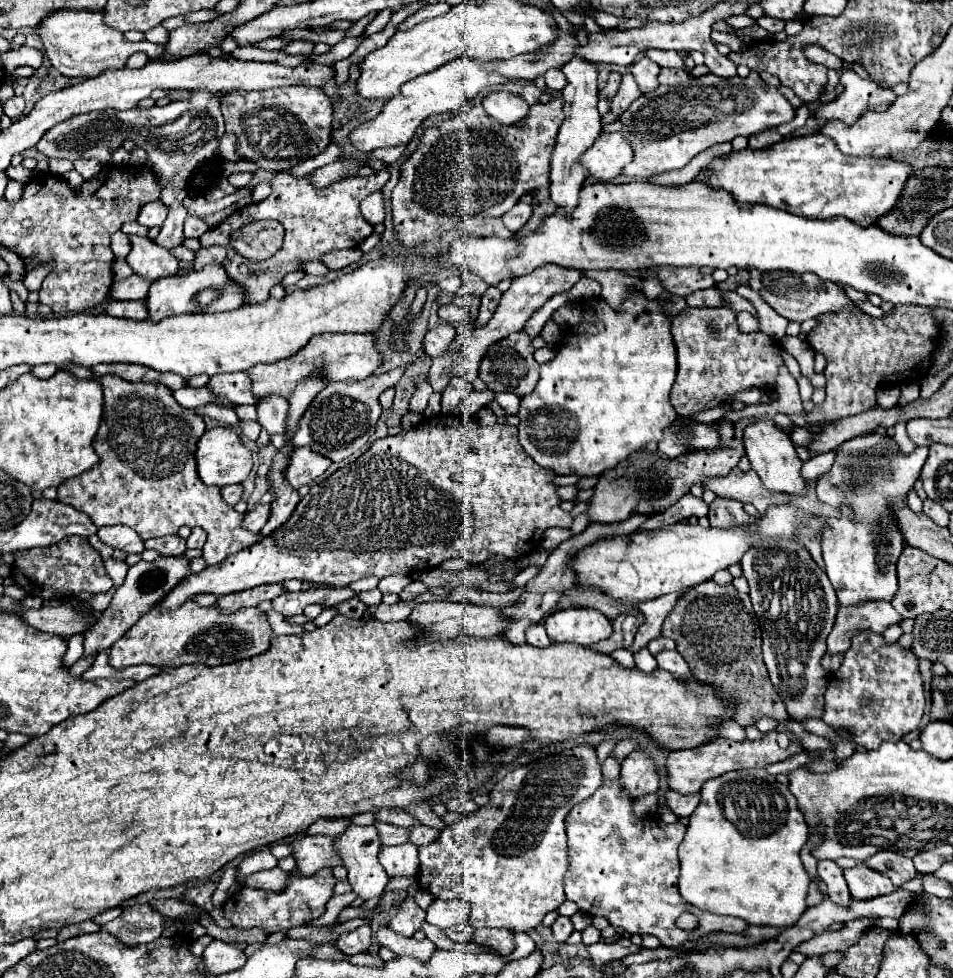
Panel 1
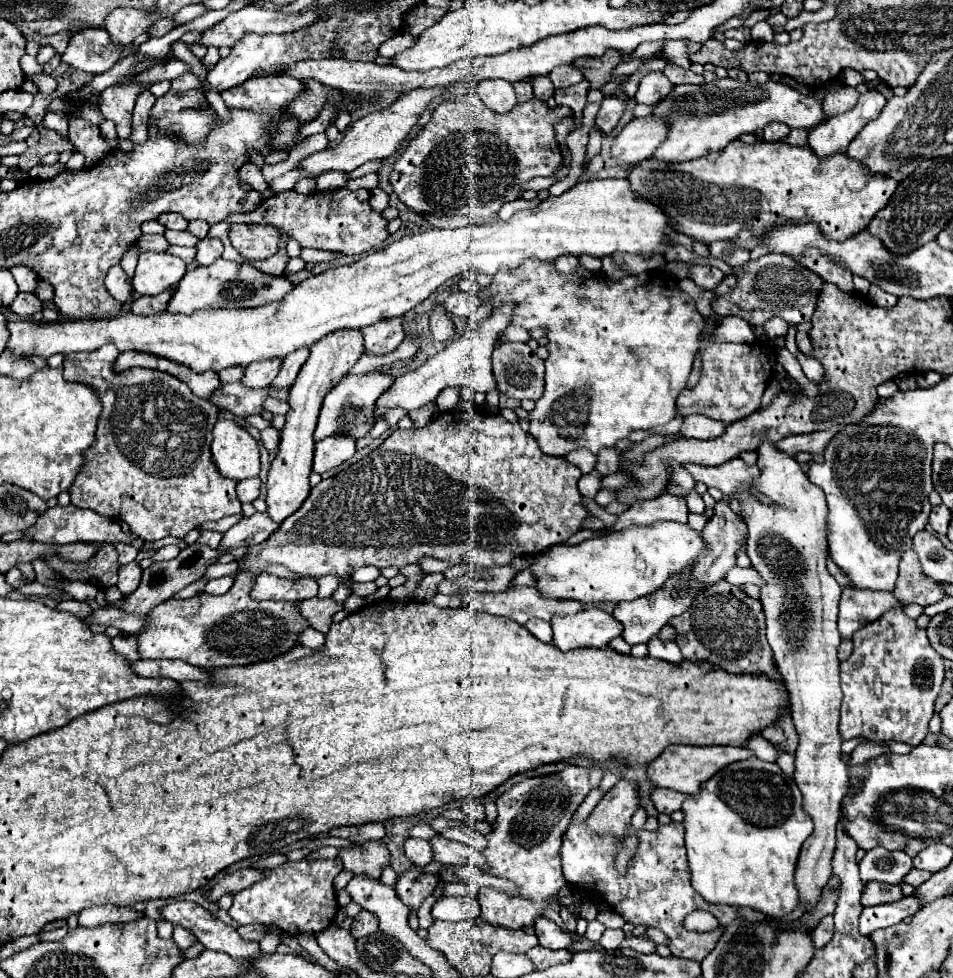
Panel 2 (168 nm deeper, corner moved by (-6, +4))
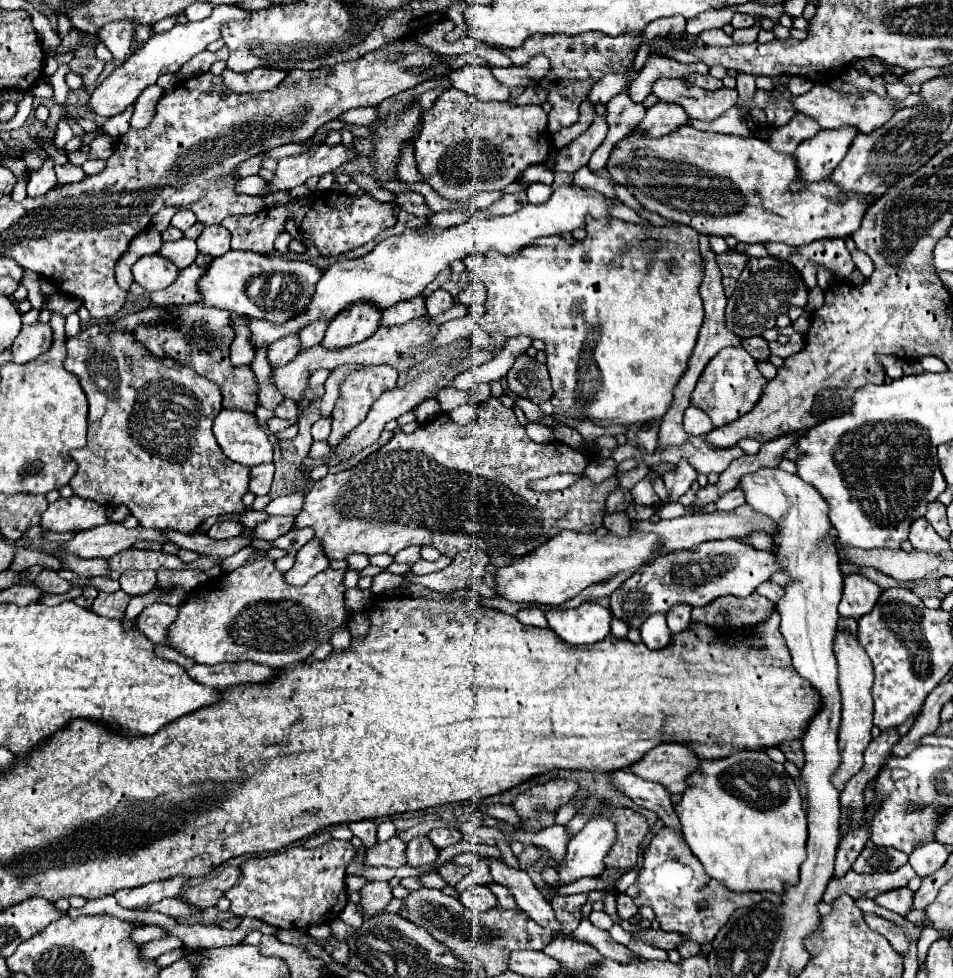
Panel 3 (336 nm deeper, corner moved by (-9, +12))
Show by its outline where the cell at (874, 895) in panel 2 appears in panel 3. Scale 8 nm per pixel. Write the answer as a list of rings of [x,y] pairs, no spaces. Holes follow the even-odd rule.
[[[895,888],[891,892],[883,892],[879,896],[875,896],[875,902],[887,910],[893,910],[901,916],[905,916],[911,910],[911,902],[913,902],[913,892],[909,888]]]

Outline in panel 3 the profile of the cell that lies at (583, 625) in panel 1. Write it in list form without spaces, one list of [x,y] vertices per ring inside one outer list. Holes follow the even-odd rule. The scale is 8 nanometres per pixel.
[[[585,602],[573,610],[545,612],[549,628],[569,646],[585,646],[601,642],[609,636],[613,614],[597,602]]]

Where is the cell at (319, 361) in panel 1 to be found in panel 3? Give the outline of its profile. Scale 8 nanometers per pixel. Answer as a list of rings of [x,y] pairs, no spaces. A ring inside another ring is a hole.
[[[415,296],[415,300],[403,300],[401,304],[395,304],[387,310],[383,310],[379,326],[389,328],[389,326],[397,326],[397,324],[407,324],[419,316],[425,316],[425,314],[427,314],[425,312],[425,298]]]

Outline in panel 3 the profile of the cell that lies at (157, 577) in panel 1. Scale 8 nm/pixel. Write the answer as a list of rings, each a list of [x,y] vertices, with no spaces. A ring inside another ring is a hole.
[[[269,516],[265,522],[257,524],[253,530],[245,530],[243,534],[249,534],[251,538],[261,538],[261,540],[275,540],[277,536],[287,534],[293,528],[293,516]]]

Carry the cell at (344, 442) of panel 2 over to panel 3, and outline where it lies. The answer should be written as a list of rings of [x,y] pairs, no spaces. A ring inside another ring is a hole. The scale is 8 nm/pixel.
[[[371,366],[371,368],[365,368],[365,370],[359,370],[359,372],[353,372],[345,378],[345,382],[341,384],[341,392],[339,392],[339,400],[335,404],[335,410],[333,410],[333,430],[331,430],[331,436],[327,438],[329,446],[333,448],[335,444],[339,444],[339,440],[343,440],[343,436],[347,436],[347,432],[355,430],[361,420],[367,416],[371,404],[389,388],[393,388],[397,382],[397,372],[395,368],[391,366]]]

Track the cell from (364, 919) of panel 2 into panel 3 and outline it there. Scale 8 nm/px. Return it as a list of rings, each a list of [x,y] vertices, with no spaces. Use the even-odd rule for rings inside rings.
[[[367,882],[359,892],[361,892],[359,908],[363,910],[363,914],[367,918],[381,914],[385,910],[385,906],[389,904],[389,900],[393,898],[387,882]]]

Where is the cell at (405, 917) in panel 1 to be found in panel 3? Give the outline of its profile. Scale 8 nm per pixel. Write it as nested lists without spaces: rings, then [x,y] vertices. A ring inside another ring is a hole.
[[[419,836],[407,842],[405,854],[407,854],[407,864],[413,868],[425,868],[425,874],[435,866],[435,860],[439,856],[437,848],[429,842],[427,836]]]

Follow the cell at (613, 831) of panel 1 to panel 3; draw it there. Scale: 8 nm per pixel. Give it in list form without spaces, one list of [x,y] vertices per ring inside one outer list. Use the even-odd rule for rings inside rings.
[[[663,826],[655,836],[653,842],[647,846],[643,856],[643,868],[639,870],[639,896],[633,898],[637,906],[649,906],[659,920],[661,930],[665,932],[679,932],[687,936],[687,940],[697,942],[699,946],[709,944],[719,928],[729,920],[729,916],[743,906],[755,906],[763,900],[761,894],[733,894],[725,886],[707,876],[703,866],[699,864],[697,856],[687,848],[683,834]]]

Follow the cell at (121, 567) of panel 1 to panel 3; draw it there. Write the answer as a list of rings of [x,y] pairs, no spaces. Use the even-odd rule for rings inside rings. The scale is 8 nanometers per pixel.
[[[129,570],[121,578],[121,590],[129,596],[139,596],[149,592],[157,584],[157,576],[153,570]]]

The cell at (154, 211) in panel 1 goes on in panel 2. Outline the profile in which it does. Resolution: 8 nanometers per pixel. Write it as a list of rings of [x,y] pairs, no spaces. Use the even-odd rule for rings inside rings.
[[[172,212],[160,216],[158,222],[164,224],[168,230],[186,230],[186,228],[188,228],[188,222],[186,222],[182,216],[176,216],[176,214],[172,214]]]

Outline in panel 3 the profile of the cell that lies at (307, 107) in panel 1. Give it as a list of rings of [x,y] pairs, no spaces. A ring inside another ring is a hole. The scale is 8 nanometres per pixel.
[[[255,68],[245,74],[223,70],[221,78],[225,86],[231,88],[231,92],[247,94],[247,92],[263,92],[263,90],[277,88],[277,84],[287,78],[287,72],[277,68]]]

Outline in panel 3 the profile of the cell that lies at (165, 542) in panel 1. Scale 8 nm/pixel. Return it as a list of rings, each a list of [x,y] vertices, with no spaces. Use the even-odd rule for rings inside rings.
[[[245,510],[243,514],[223,514],[221,516],[221,520],[235,520],[239,524],[243,524],[245,528],[255,528],[265,518],[267,518],[267,514],[265,512],[257,512],[257,510]]]

